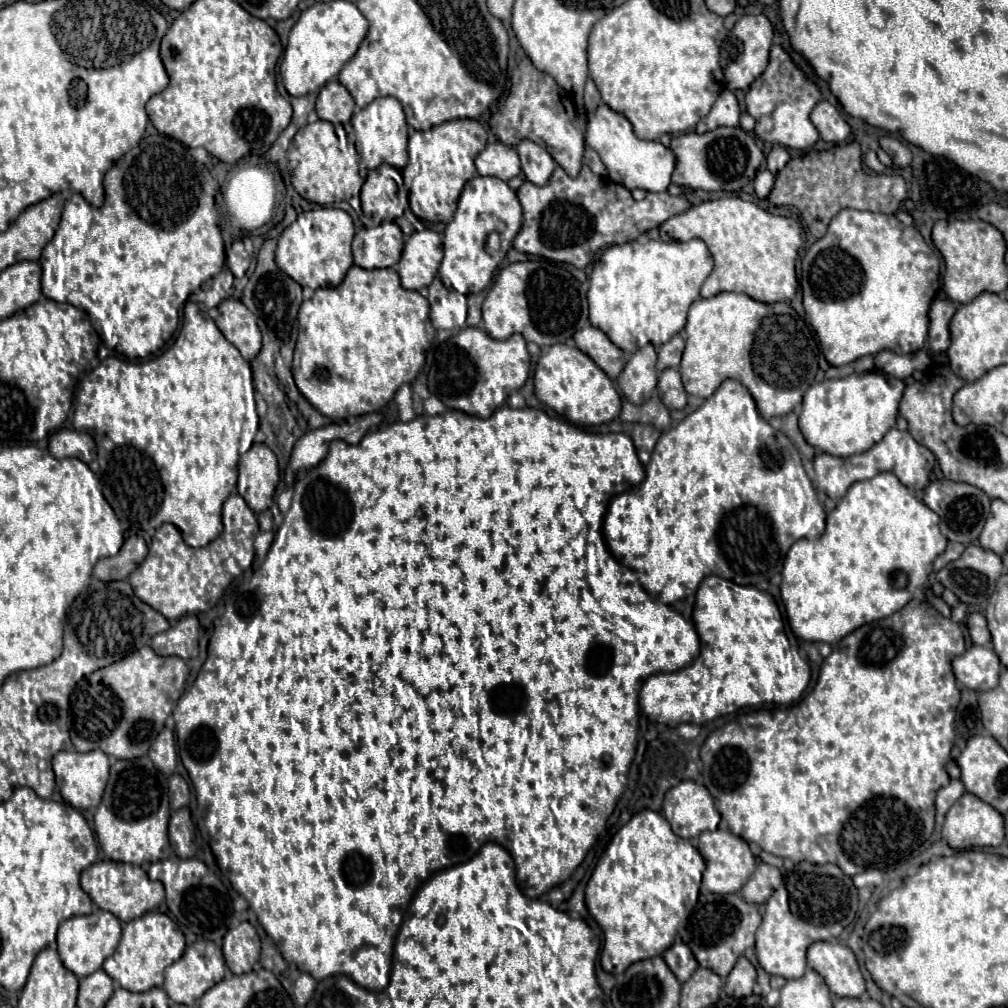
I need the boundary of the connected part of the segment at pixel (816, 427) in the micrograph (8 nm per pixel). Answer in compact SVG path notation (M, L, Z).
M880 371L856 373L842 379L824 379L808 387L804 393L802 413L798 417L800 431L806 443L822 453L834 457L864 453L868 447L878 443L888 429L896 425L902 393L904 383Z

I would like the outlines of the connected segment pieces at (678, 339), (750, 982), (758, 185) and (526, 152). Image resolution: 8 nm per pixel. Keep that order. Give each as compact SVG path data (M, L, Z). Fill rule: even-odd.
M674 335L668 343L664 343L658 351L658 363L656 369L668 369L668 367L678 367L680 357L684 353L684 339L682 335Z
M740 957L738 963L734 965L734 969L730 971L728 979L726 979L724 991L730 997L742 999L742 997L752 995L754 983L756 983L756 969L754 969L754 965L746 957Z
M766 169L766 171L760 171L756 175L756 181L754 181L754 189L758 193L758 197L766 197L770 191L772 191L772 185L774 185L774 175Z
M530 139L520 141L516 149L520 155L520 163L522 163L522 171L524 171L526 179L536 185L548 183L552 171L556 169L556 163L550 157L550 153L542 145L538 145Z

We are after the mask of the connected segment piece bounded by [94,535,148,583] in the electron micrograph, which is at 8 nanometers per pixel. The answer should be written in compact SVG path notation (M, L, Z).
M132 535L124 541L122 549L114 557L100 559L94 567L94 577L100 581L120 581L126 579L148 554L148 546L141 536Z

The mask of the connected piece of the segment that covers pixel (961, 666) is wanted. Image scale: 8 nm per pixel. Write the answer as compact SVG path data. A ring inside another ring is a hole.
M972 645L964 655L952 661L952 669L956 679L974 691L988 691L988 687L996 687L996 679L1000 675L1000 659L990 647Z

